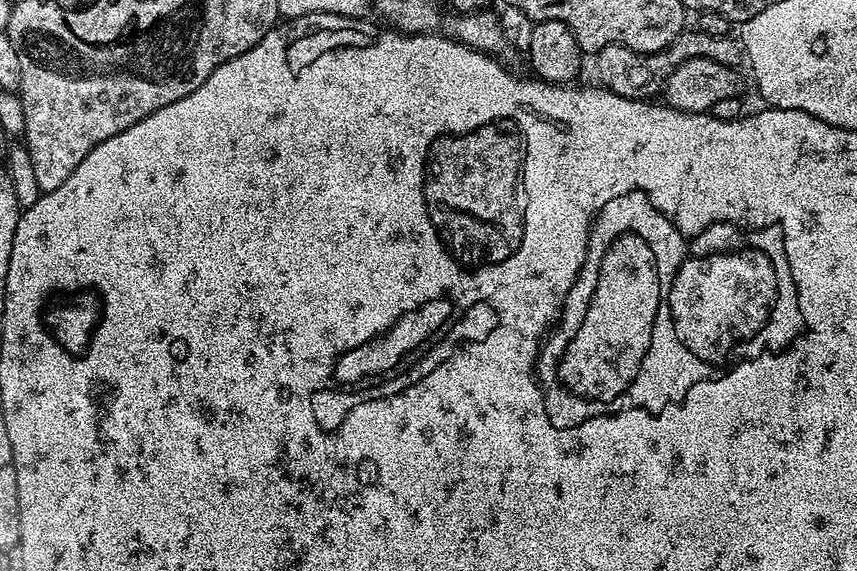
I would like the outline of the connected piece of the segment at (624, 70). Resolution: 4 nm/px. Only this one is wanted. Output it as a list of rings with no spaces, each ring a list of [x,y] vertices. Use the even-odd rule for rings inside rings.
[[[685,30],[673,44],[660,52],[635,52],[621,44],[611,44],[595,53],[596,76],[600,79],[597,81],[622,98],[651,101],[663,93],[664,83],[670,78],[670,74],[674,74],[674,70],[690,58],[710,58],[727,68],[735,69],[736,63],[739,60],[741,63],[742,60],[742,44],[739,39],[732,39],[731,35],[711,36],[699,30]]]

